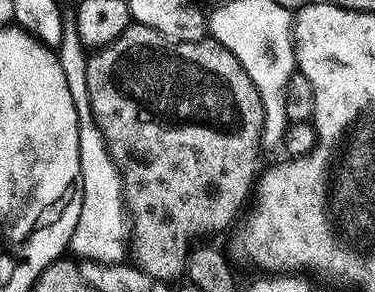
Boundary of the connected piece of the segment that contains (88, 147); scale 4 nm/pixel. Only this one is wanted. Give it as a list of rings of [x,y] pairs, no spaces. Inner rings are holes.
[[[70,17],[63,22],[62,40],[56,49],[60,69],[64,69],[64,81],[68,81],[68,93],[76,105],[76,121],[80,137],[80,177],[82,178],[82,200],[80,221],[72,229],[71,256],[92,263],[120,263],[128,255],[128,215],[124,210],[122,178],[106,149],[106,142],[92,117],[88,81],[86,80],[87,50],[78,37],[78,20]]]

